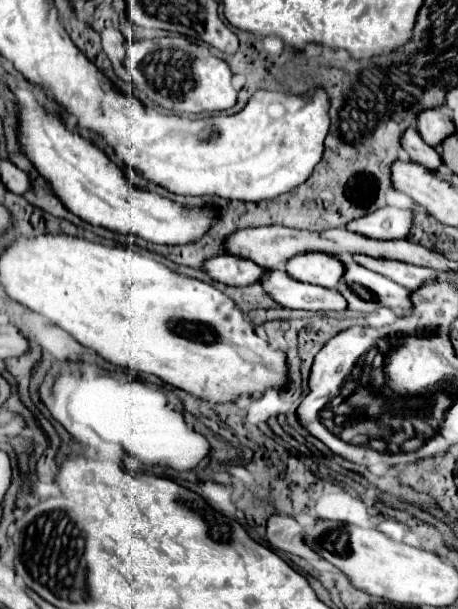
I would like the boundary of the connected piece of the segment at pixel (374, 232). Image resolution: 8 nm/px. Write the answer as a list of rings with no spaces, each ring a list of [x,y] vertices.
[[[385,206],[357,220],[351,220],[345,226],[345,230],[357,232],[375,240],[399,240],[407,236],[407,230],[411,230],[411,222],[413,222],[411,210]]]

